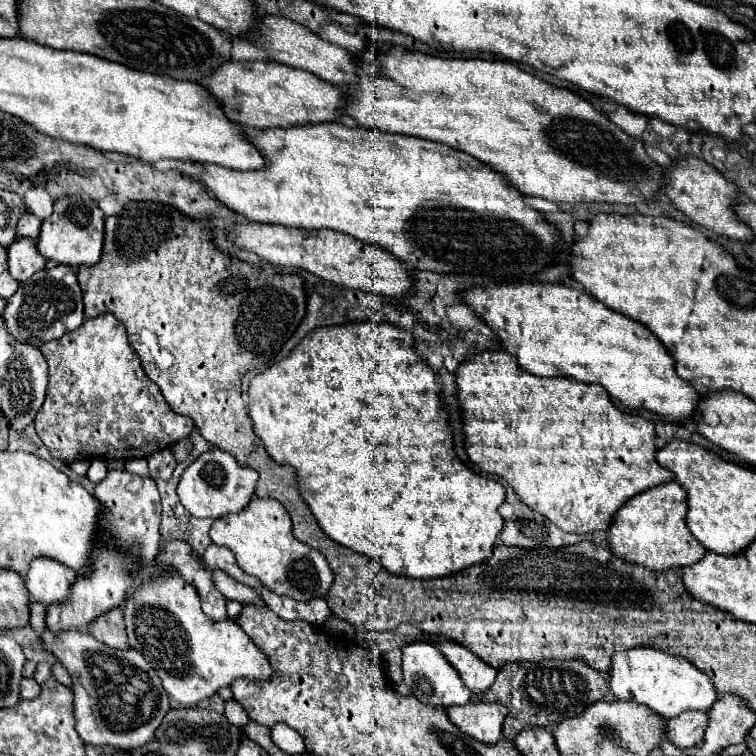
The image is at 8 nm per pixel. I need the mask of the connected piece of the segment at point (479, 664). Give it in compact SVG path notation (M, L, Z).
M440 639L438 649L456 667L462 681L474 695L484 693L492 685L492 679L496 679L496 669L484 663L478 655L474 655L470 649L462 647L460 643L450 639Z

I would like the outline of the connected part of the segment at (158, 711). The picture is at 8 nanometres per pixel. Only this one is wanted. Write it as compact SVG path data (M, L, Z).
M46 627L42 643L44 651L54 655L72 677L76 731L84 743L130 751L152 739L170 709L170 697L156 671L138 651L112 649L80 629L66 629L54 635Z

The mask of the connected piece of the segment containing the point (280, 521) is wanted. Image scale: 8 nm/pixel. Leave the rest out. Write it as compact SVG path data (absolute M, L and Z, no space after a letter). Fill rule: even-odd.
M252 497L240 513L216 519L210 527L210 539L216 545L226 545L244 573L256 577L266 589L278 595L286 595L296 601L310 601L314 597L324 597L334 581L324 555L300 543L292 535L290 515L276 499Z

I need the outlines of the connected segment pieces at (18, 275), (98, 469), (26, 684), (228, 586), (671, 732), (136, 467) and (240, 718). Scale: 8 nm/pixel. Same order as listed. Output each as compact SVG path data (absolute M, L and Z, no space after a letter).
M16 239L8 247L8 273L20 283L30 279L36 271L46 269L46 259L38 253L36 241L32 239Z
M96 459L96 461L92 461L92 465L88 467L88 471L86 471L86 477L92 481L92 483L100 483L104 477L106 477L106 463L104 461L100 461L100 459Z
M34 679L20 681L20 699L34 699L40 693L40 685Z
M212 569L212 581L214 581L214 587L228 599L234 599L234 601L240 601L244 605L258 605L258 607L266 607L264 601L258 597L258 593L242 583L238 583L234 577L226 575L224 571L220 569Z
M684 711L664 723L664 735L676 747L688 749L702 739L704 723L708 723L708 715L704 715L704 711Z
M145 458L126 460L125 469L130 473L138 475L140 477L150 478L148 463Z
M234 699L226 701L226 711L224 711L224 715L226 715L226 719L228 719L230 723L234 723L236 727L244 727L244 725L250 721L248 713L244 711L244 707L238 705Z

